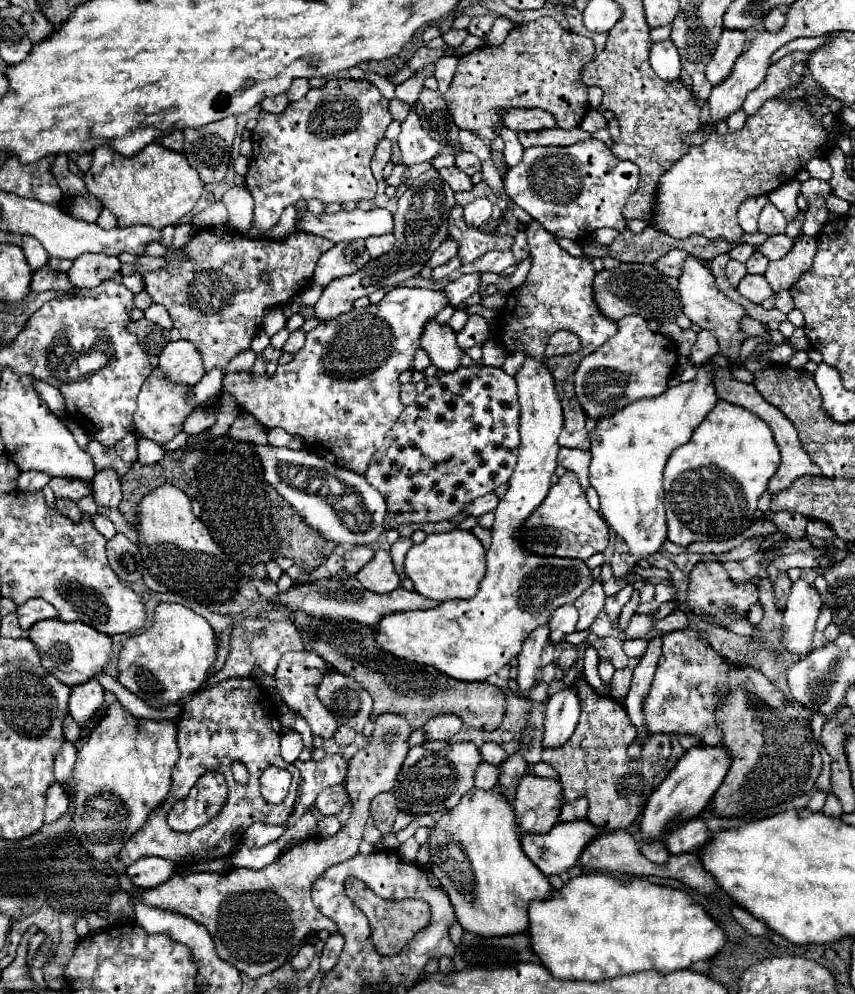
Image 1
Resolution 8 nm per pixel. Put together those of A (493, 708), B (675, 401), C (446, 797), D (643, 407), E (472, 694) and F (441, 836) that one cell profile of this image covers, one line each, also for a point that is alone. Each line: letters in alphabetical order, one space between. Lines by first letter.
A E
B D
C
F

